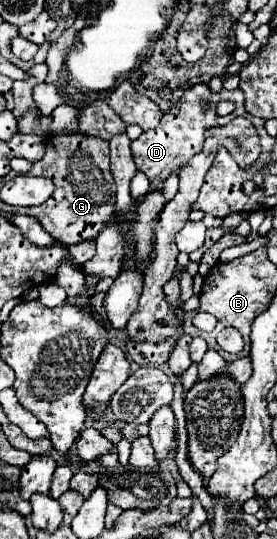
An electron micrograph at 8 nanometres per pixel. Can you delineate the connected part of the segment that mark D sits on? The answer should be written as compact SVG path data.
M195 85L195 87L191 87L191 89L185 91L183 99L175 107L171 107L169 113L163 115L163 119L161 119L161 123L159 123L157 129L143 131L141 137L131 143L133 161L135 161L137 169L147 175L151 187L159 187L171 173L179 171L181 163L187 163L192 158L192 155L201 151L205 127L227 125L233 119L231 115L219 117L215 113L215 109L201 107L201 103L219 103L219 101L233 101L237 105L237 109L233 111L233 115L249 117L249 113L245 113L245 109L243 109L243 93L239 89L235 89L235 91L223 89L221 93L213 93L213 91L209 91L207 85Z

